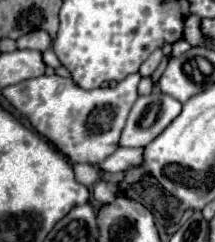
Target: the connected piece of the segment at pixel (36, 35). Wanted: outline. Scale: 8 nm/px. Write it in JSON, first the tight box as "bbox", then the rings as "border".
{"bbox":[18,30,48,50],"border":[[[36,30],[22,38],[18,38],[18,48],[34,48],[34,50],[46,50],[48,48],[48,32]]]}

